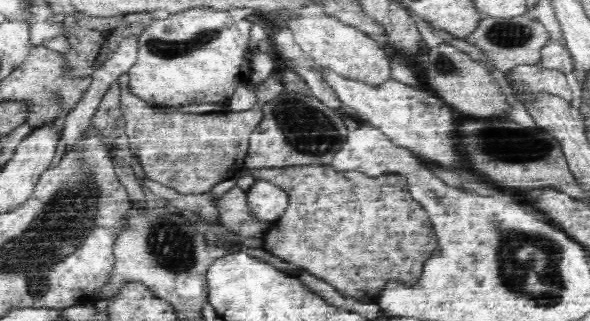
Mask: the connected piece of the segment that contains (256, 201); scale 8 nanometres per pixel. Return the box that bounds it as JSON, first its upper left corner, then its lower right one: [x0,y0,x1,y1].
[247,180,289,224]

